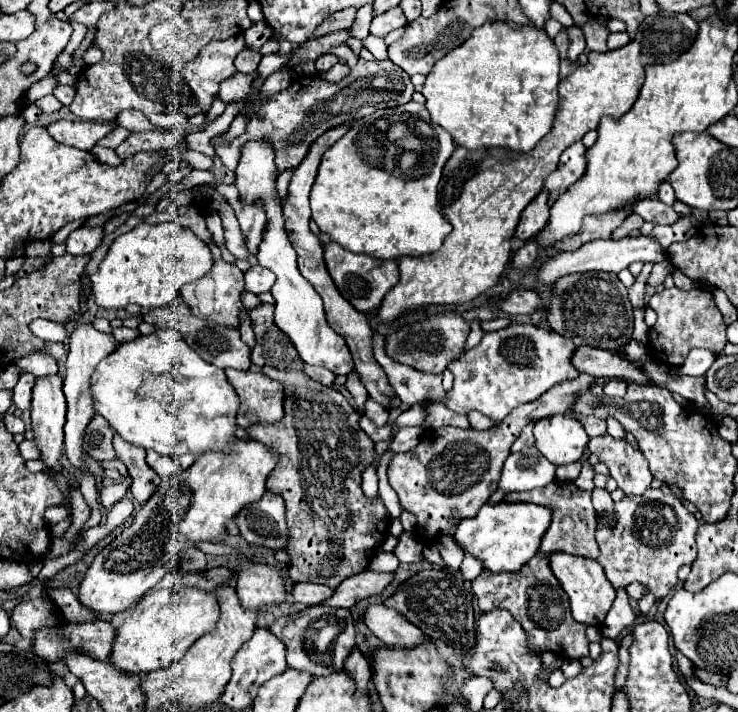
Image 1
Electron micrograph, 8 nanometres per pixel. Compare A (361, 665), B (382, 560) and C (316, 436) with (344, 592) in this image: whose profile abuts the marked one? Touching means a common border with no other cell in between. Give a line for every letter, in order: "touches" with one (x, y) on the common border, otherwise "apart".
A: apart
B: touches (379, 571)
C: touches (349, 577)

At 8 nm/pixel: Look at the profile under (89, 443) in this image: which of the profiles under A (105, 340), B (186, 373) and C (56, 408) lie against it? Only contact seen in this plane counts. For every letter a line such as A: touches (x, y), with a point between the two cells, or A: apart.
A: touches (84, 433)
B: touches (106, 421)
C: apart

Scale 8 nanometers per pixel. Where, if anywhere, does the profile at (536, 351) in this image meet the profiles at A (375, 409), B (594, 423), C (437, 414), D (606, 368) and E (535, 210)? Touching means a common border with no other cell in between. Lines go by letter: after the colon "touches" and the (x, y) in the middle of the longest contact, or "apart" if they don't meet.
A: apart
B: apart
C: touches (451, 410)
D: touches (571, 363)
E: apart

